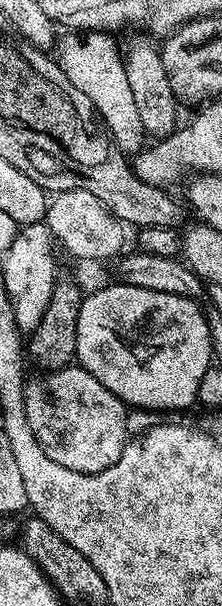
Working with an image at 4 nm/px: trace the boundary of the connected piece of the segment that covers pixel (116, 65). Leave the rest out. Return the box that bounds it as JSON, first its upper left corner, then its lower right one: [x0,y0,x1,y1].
[56,31,146,154]

